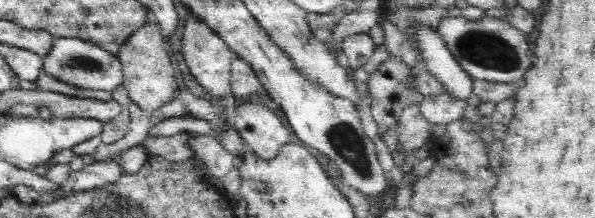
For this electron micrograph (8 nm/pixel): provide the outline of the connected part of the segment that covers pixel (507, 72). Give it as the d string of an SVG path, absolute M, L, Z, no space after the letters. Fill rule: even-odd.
M484 16L476 21L464 17L441 20L439 35L463 71L473 80L488 80L519 85L523 82L525 72L531 68L530 47L527 35L511 26L507 21Z

